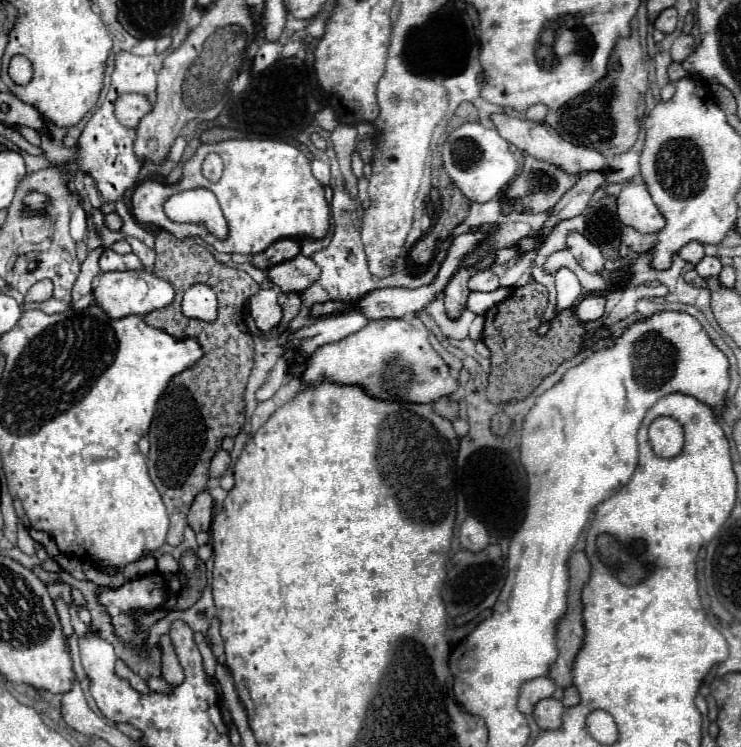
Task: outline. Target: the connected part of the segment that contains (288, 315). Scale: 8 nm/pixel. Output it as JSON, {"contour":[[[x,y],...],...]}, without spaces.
{"contour":[[[283,294],[279,298],[279,304],[283,308],[283,320],[281,320],[281,330],[283,330],[283,328],[287,328],[289,320],[299,312],[301,300],[299,300],[299,294]]]}

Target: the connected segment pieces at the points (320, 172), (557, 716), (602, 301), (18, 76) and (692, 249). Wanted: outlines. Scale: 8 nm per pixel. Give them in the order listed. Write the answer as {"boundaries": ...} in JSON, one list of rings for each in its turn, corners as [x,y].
{"boundaries":[[[[313,160],[311,166],[313,166],[313,176],[315,176],[323,186],[327,186],[327,184],[329,184],[329,164],[327,164],[327,162],[321,162],[321,160]]],[[[543,698],[533,708],[533,718],[541,730],[555,730],[561,726],[563,704],[555,698]]],[[[589,292],[587,298],[583,298],[575,310],[577,310],[577,318],[581,322],[593,322],[593,320],[599,320],[605,312],[605,304],[607,304],[607,298],[605,298],[605,292]]],[[[13,56],[11,66],[9,66],[9,76],[15,84],[29,84],[33,76],[31,62],[25,56]]],[[[689,242],[689,244],[685,244],[681,250],[679,250],[679,256],[685,260],[685,262],[689,262],[689,264],[699,264],[699,260],[703,260],[703,256],[705,256],[705,252],[703,252],[703,246],[699,244],[699,242]]]]}

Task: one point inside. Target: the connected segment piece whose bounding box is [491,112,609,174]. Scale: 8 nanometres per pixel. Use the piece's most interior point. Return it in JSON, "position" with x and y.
{"position":[539,140]}

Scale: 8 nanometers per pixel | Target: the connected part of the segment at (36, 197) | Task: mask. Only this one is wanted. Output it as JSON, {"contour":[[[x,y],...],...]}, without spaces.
{"contour":[[[33,192],[33,194],[29,194],[29,196],[25,198],[25,206],[31,208],[31,210],[43,210],[45,204],[47,204],[47,196],[37,194],[37,192]]]}

